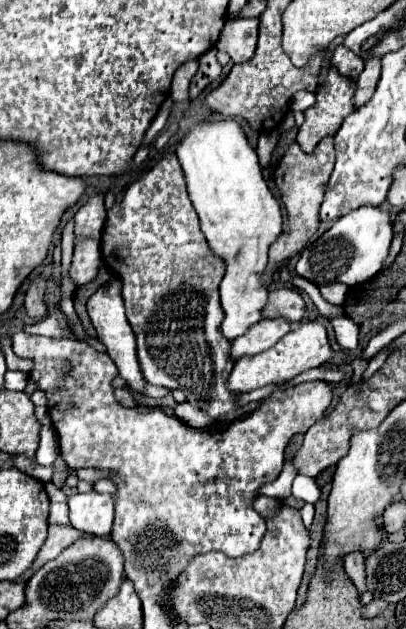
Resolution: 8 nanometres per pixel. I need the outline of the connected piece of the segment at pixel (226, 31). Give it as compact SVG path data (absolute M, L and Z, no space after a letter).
M258 18L226 20L216 48L226 52L232 58L232 62L250 60L254 56L254 50L256 50L258 24L260 24Z

